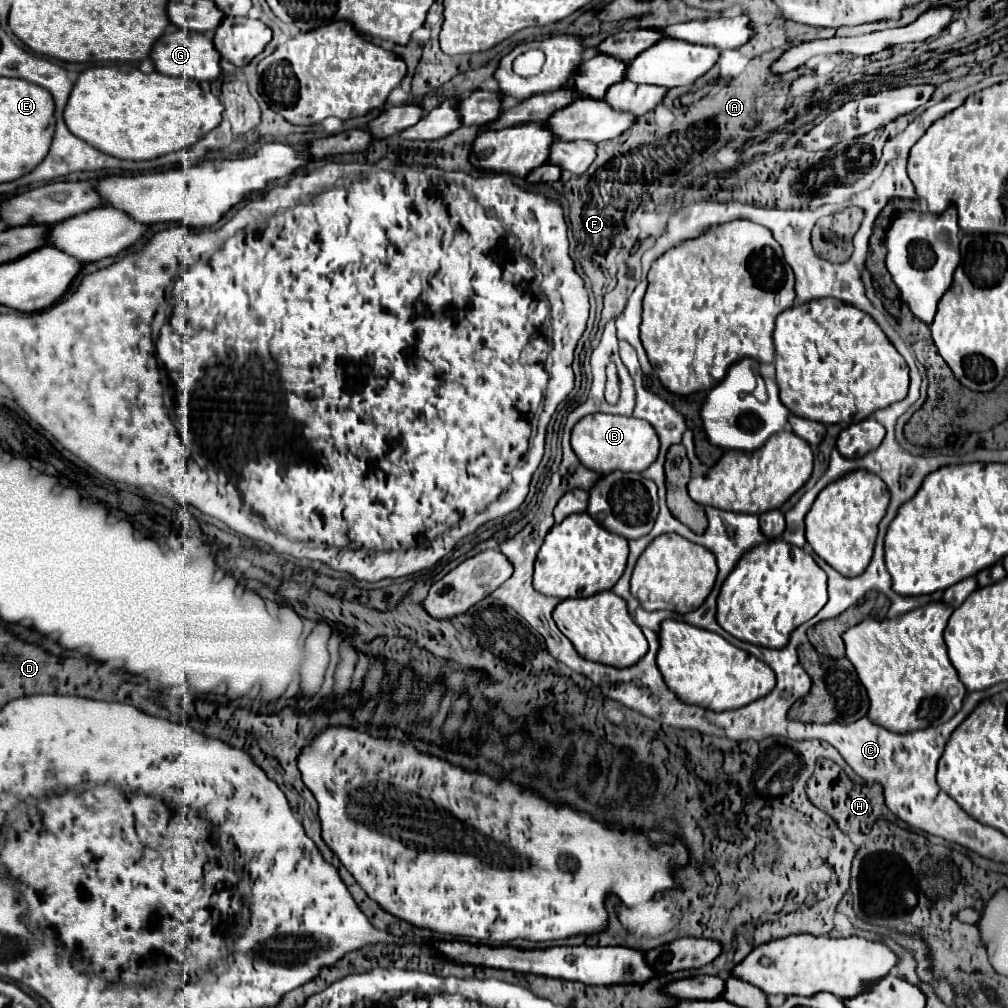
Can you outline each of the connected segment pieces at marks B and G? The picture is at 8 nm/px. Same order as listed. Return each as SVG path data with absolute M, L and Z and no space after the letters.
M598 412L598 414L584 416L572 428L574 454L584 466L598 472L600 476L610 474L614 470L630 470L630 472L646 470L658 456L658 446L660 444L658 444L656 430L646 420L638 420L632 416L628 418L628 416L614 416L614 414Z
M178 30L170 36L160 38L154 44L150 58L154 60L156 70L166 76L184 76L184 78L190 78L196 82L204 82L204 80L216 80L220 74L220 54L214 48L212 32L198 34L198 32L190 32L190 30L188 32Z

